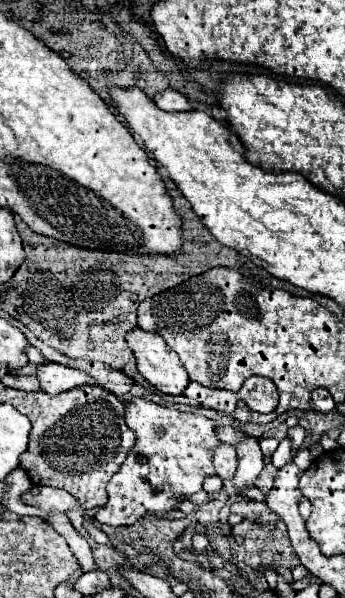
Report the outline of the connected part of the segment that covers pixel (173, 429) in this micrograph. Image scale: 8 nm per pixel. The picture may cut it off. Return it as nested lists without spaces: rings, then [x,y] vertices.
[[[132,398],[126,404],[126,424],[134,428],[138,440],[108,482],[108,502],[96,514],[100,524],[128,526],[144,514],[170,514],[178,504],[200,492],[208,476],[216,476],[212,452],[222,444],[216,420],[166,408],[144,398]]]

